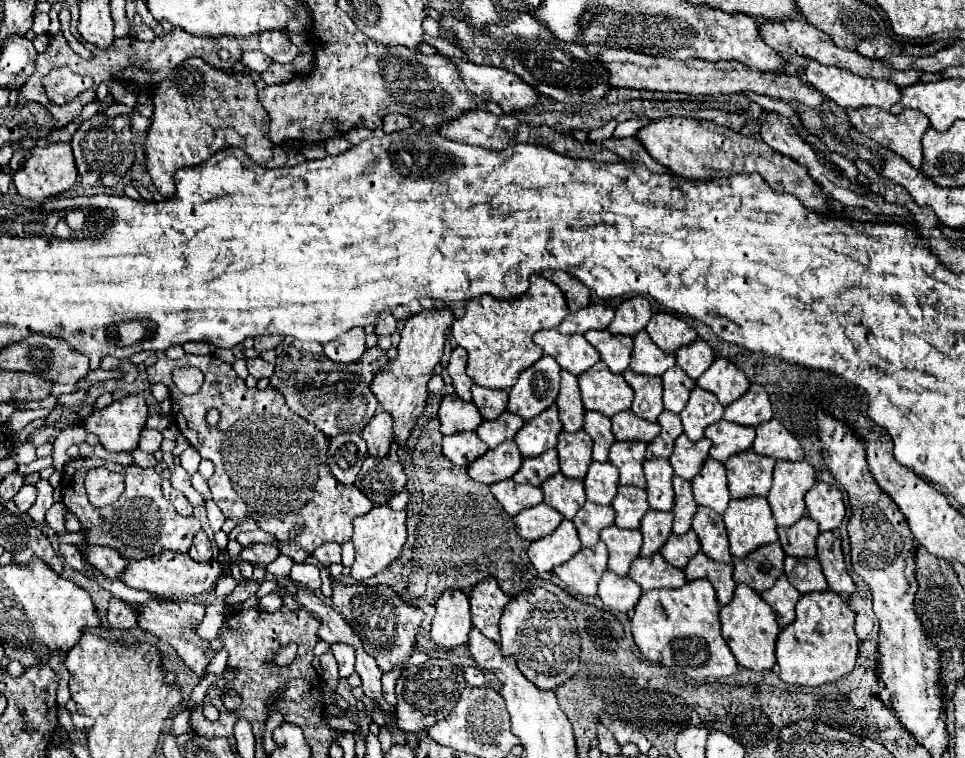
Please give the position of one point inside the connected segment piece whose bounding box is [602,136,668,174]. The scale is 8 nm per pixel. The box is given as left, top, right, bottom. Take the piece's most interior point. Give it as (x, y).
(628, 148)

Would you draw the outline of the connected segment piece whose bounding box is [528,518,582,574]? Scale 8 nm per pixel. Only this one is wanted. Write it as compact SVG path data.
M562 520L562 524L548 536L536 540L528 548L528 558L534 568L544 574L550 572L554 566L568 562L580 550L580 540L572 520Z

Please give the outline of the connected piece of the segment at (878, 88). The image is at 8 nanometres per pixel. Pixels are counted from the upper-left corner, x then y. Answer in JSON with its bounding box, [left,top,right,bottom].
[806,60,900,110]

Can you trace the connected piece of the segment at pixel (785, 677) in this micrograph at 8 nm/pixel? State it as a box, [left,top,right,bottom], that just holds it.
[776,590,858,686]

